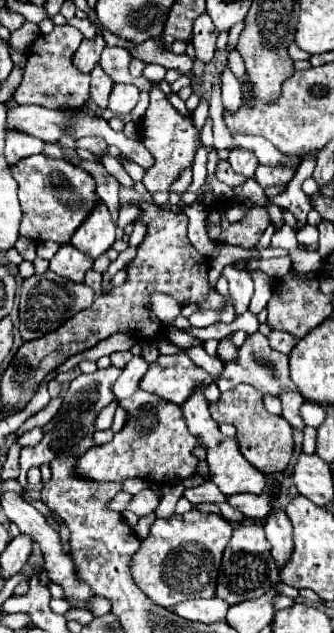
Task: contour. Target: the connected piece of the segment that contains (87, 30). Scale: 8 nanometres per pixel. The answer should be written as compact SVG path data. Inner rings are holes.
M73 18L73 20L67 20L67 24L75 26L85 38L93 38L93 24L91 20L81 20L81 18Z

